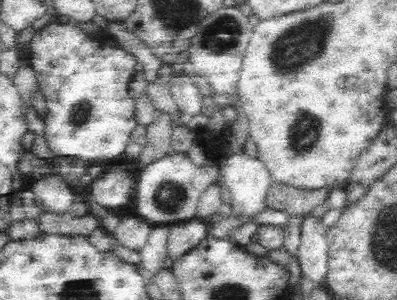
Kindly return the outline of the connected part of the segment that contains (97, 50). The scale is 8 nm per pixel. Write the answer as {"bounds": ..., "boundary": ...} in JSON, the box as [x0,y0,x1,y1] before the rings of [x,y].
{"bounds":[28,20,137,169],"boundary":[[[52,20],[51,24],[33,35],[28,61],[37,80],[36,90],[44,96],[46,112],[42,121],[48,150],[71,164],[82,164],[89,169],[98,161],[119,161],[130,132],[137,126],[133,111],[135,101],[129,92],[137,59],[121,46],[108,46],[106,40],[92,40],[86,35],[73,20]]]}

